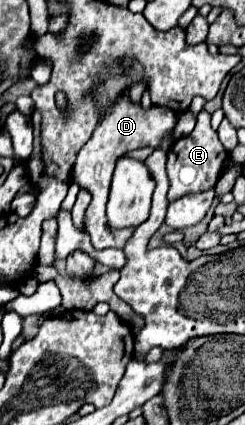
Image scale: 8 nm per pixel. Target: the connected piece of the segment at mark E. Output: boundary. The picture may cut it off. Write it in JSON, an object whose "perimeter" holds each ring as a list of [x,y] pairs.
{"perimeter":[[[201,111],[197,115],[197,125],[191,131],[191,135],[187,135],[171,145],[171,149],[167,153],[167,177],[169,177],[167,199],[169,201],[179,199],[187,193],[201,193],[201,191],[215,187],[215,183],[219,179],[219,171],[229,155],[223,149],[219,137],[217,137],[217,131],[211,129],[209,121],[211,121],[211,115],[207,111]]]}

